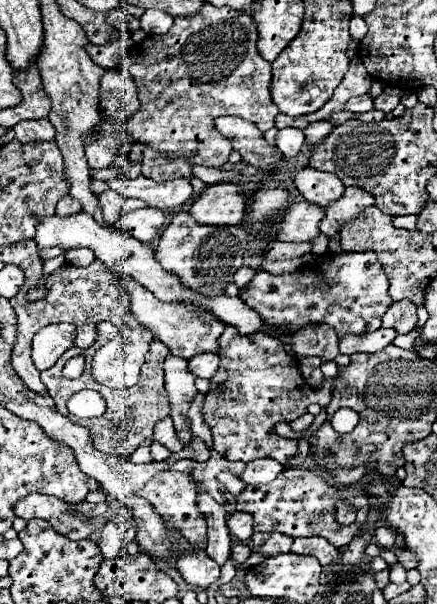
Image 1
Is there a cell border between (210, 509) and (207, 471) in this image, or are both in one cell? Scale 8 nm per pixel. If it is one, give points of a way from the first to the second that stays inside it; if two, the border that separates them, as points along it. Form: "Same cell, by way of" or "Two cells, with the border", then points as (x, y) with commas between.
Two cells, with the border (194, 481), (203, 483), (211, 497), (223, 509), (228, 509)

